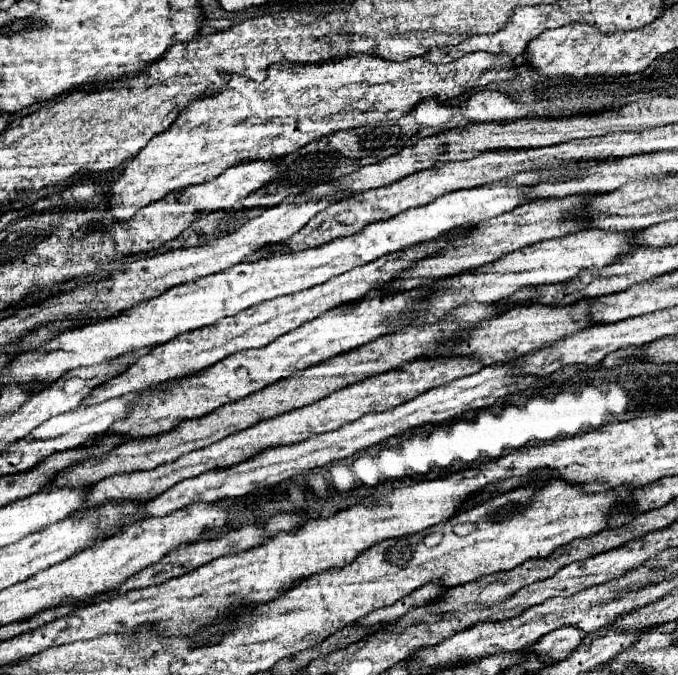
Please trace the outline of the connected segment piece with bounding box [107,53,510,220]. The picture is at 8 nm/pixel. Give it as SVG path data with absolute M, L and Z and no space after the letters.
M358 53L310 65L272 63L268 69L268 77L262 83L254 83L244 77L236 79L236 85L232 85L230 89L224 89L212 97L198 97L196 101L192 101L168 131L158 133L158 137L152 137L150 143L132 161L126 163L126 169L110 185L107 194L112 215L110 220L128 219L148 203L160 201L172 191L180 191L190 185L210 181L232 165L244 161L266 161L282 157L294 153L296 149L304 147L314 139L332 135L340 129L346 131L362 125L376 125L384 119L398 119L412 111L420 101L426 101L430 97L438 101L448 101L452 97L460 97L468 89L480 89L490 83L510 81L510 57L506 53L470 53L456 61L436 65L424 61L422 57L392 63L382 57Z

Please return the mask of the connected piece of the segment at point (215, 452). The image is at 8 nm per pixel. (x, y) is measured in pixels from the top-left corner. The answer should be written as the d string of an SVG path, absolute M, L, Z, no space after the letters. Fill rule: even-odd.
M468 357L428 359L428 361L426 359L416 359L416 361L410 361L410 363L402 365L400 369L392 369L390 373L374 375L374 377L368 377L366 381L348 385L346 389L340 389L338 393L322 397L322 401L316 401L316 403L306 405L302 409L294 409L290 413L282 413L280 417L274 417L274 419L260 421L260 423L244 429L242 433L234 433L230 437L224 437L222 441L218 441L214 445L202 447L202 449L192 451L188 455L182 455L176 461L158 465L152 471L134 471L134 473L122 473L122 475L106 477L106 479L98 481L90 489L90 493L86 493L86 503L80 509L76 509L72 513L72 517L80 517L88 509L94 509L94 505L102 505L102 503L108 503L108 501L150 501L150 499L158 497L160 493L164 493L166 489L170 489L172 485L176 485L176 483L180 483L184 479L198 477L200 473L206 473L206 471L216 469L216 467L238 465L240 461L246 461L248 457L252 457L258 451L264 451L268 447L294 445L294 443L304 441L304 439L308 439L312 435L340 429L342 425L346 425L350 421L356 421L358 417L362 417L366 413L394 409L394 407L398 407L398 405L418 397L420 393L424 393L428 389L434 389L434 387L444 385L448 381L454 381L458 377L474 375L474 373L478 373L478 369L482 369L482 363L478 359L468 359Z

